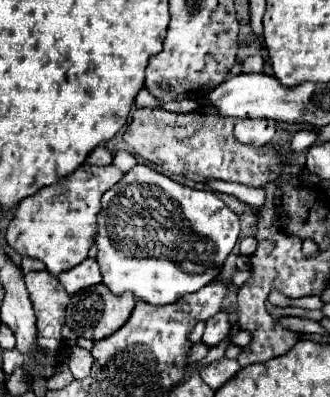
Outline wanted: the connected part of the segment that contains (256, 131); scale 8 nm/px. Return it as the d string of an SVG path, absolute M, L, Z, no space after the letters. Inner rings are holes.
M237 120L235 136L249 146L269 144L275 136L275 120Z

